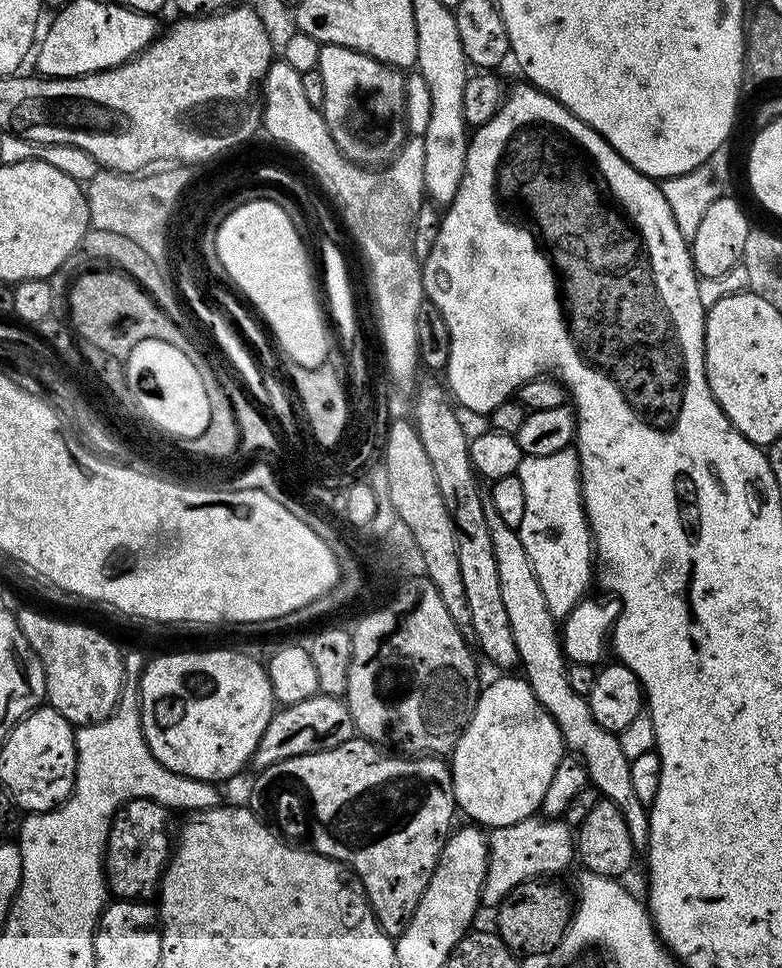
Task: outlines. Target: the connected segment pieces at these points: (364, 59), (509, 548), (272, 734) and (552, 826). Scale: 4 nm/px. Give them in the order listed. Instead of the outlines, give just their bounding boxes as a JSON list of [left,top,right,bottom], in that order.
[[318,44,406,166],[484,502,650,853],[252,692,355,769],[484,815,575,906]]

